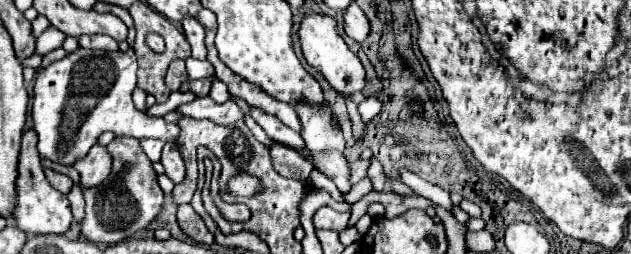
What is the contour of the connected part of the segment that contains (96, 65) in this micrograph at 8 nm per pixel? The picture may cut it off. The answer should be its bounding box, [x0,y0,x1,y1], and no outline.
[32,50,178,166]

